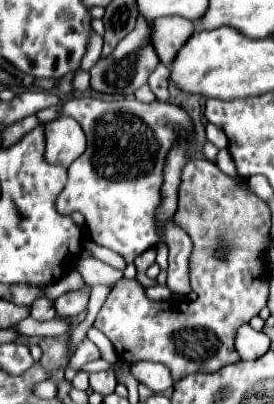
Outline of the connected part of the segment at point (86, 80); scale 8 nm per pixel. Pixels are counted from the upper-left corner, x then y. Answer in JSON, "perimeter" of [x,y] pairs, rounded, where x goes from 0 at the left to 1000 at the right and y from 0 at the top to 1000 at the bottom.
{"perimeter":[[[285,168],[285,173],[270,178],[270,193],[263,193],[263,218],[270,218],[277,228],[321,223],[321,218],[328,218],[328,183],[307,178],[299,168]]]}

